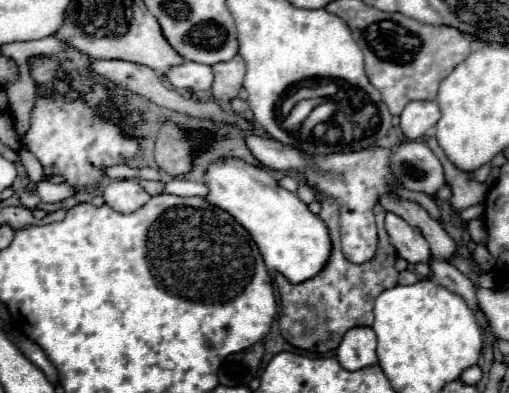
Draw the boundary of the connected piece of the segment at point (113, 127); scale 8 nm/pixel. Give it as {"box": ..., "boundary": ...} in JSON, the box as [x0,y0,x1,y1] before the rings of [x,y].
{"box":[25,58,139,190],"boundary":[[[43,58],[31,66],[31,76],[35,82],[53,86],[57,92],[67,94],[67,98],[51,96],[37,100],[31,112],[31,128],[25,136],[25,144],[39,158],[47,176],[61,174],[77,190],[87,190],[105,178],[101,168],[123,164],[127,158],[133,158],[137,154],[139,142],[121,134],[119,120],[101,120],[95,116],[95,106],[101,106],[107,100],[107,90],[103,86],[95,86],[89,94],[79,96],[69,88],[69,82],[55,80],[55,68],[57,62],[51,58]]]}

